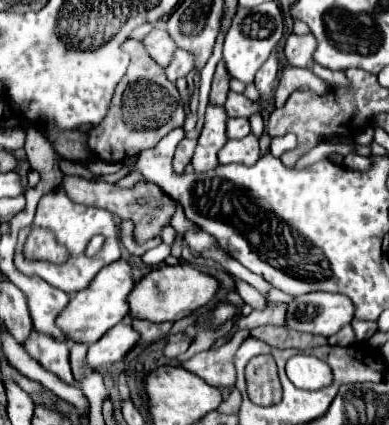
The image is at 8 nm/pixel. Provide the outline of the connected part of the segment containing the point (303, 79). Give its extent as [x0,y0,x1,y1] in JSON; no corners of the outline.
[275,52,331,106]

